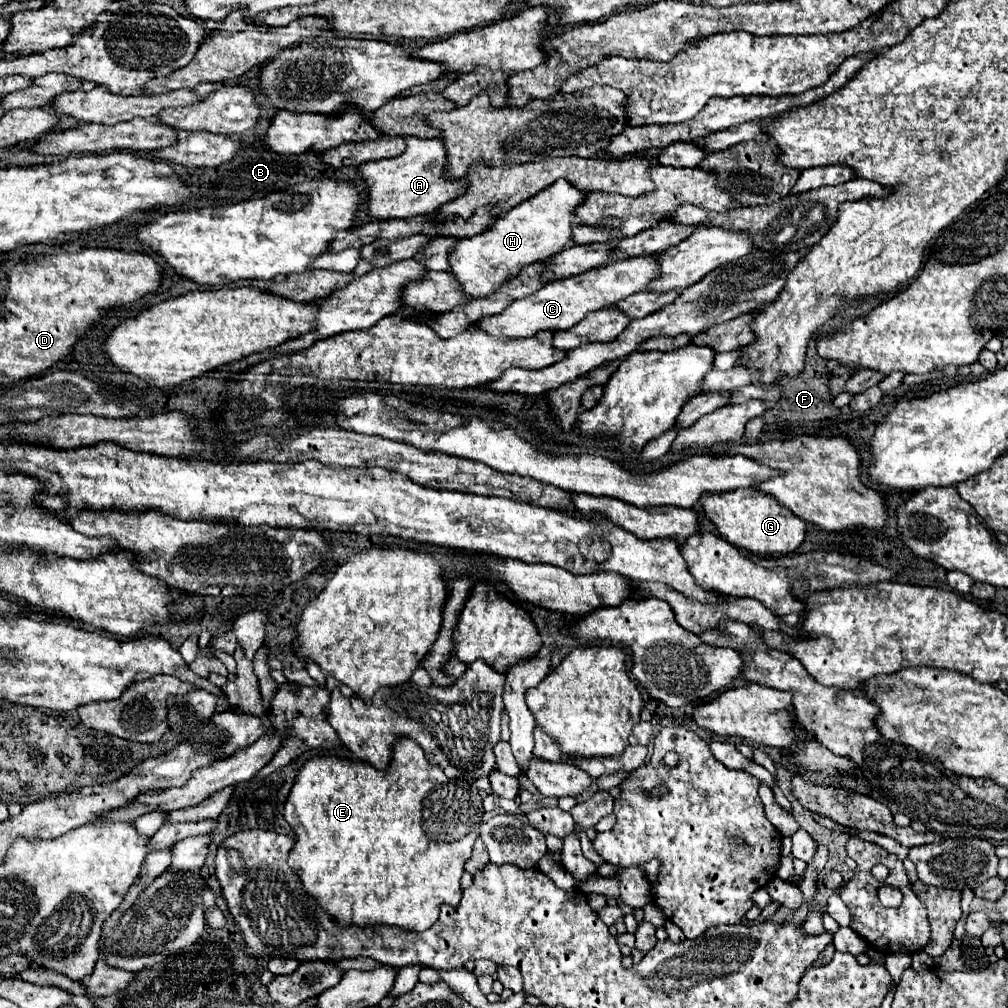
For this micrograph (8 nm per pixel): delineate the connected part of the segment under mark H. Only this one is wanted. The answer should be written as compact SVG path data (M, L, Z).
M558 180L550 188L542 190L540 194L532 196L532 200L524 200L524 204L518 204L516 208L508 210L506 214L498 216L492 226L488 226L482 234L472 236L472 238L462 238L458 240L456 246L450 250L450 272L456 276L456 280L462 286L462 292L468 298L480 298L480 296L490 296L500 284L504 284L508 278L516 276L524 266L542 262L556 252L564 250L570 244L570 224L578 224L578 218L574 214L574 208L586 198L586 192L574 188L566 180Z

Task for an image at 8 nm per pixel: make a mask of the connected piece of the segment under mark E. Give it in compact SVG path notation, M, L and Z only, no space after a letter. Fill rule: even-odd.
M400 736L394 740L392 744L392 760L390 766L386 770L376 770L372 764L366 762L352 762L348 758L338 758L338 756L330 756L330 754L322 754L322 756L314 756L310 758L304 768L300 770L300 774L296 776L296 782L286 798L284 804L284 818L288 820L288 824L292 826L294 834L296 834L296 844L288 856L288 866L302 878L304 888L310 896L314 896L318 900L318 904L322 908L328 910L328 914L348 926L348 924L356 924L356 926L370 926L370 924L392 924L392 926L400 926L404 930L428 930L436 920L438 920L438 912L440 912L440 904L450 904L450 906L458 906L460 896L462 896L462 884L460 878L464 874L464 864L466 860L472 856L472 848L476 838L480 836L480 824L482 824L482 816L484 816L484 806L482 806L482 798L478 792L472 790L472 784L468 780L456 778L454 782L442 772L440 766L434 766L426 760L422 748L408 736Z

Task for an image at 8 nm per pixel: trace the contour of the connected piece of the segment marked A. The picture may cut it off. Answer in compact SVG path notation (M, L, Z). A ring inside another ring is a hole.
M408 138L406 150L388 160L366 162L356 168L360 178L368 184L368 214L374 220L390 220L390 218L414 218L414 216L428 216L446 204L464 194L462 180L444 180L442 172L446 166L446 152L444 142L440 138L418 140Z

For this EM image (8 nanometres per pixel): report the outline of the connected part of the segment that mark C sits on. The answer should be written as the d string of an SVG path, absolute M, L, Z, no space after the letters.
M640 256L640 258L612 262L612 264L606 264L606 266L564 278L564 280L544 284L544 288L540 288L540 292L534 292L534 296L516 300L500 314L484 316L474 324L496 338L528 338L542 330L550 330L550 332L568 330L574 324L578 324L588 312L608 308L610 304L624 300L630 294L646 290L648 284L658 274L660 274L660 264L656 256Z

